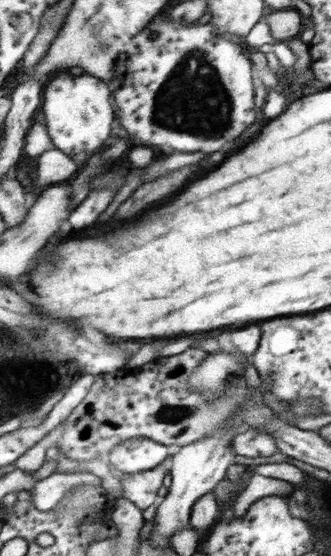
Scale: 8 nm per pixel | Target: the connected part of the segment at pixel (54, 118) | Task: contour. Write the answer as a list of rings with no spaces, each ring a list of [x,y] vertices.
[[[60,72],[49,80],[41,107],[50,138],[57,149],[76,158],[78,153],[101,153],[107,148],[104,145],[112,145],[110,131],[116,117],[112,92],[108,83],[88,72],[78,77],[70,72]]]

